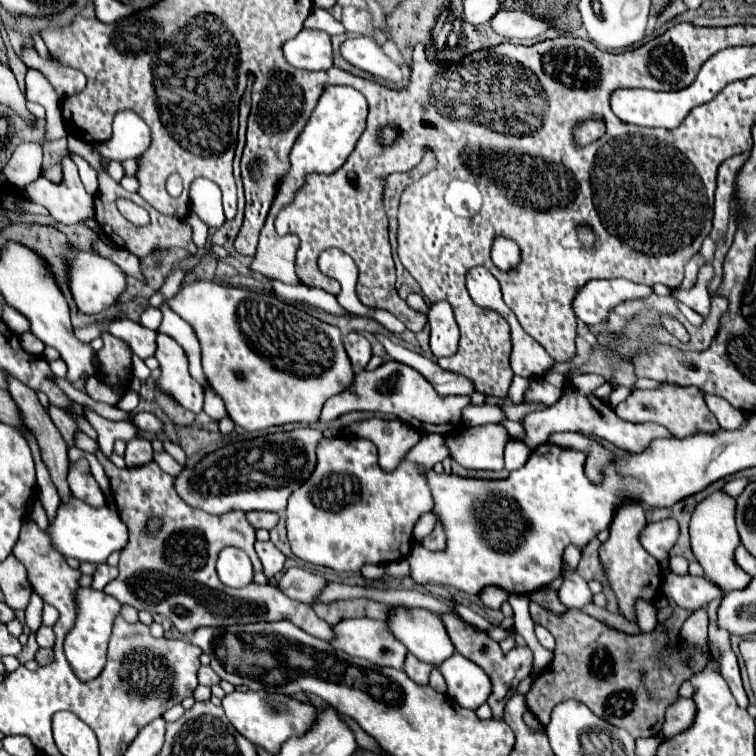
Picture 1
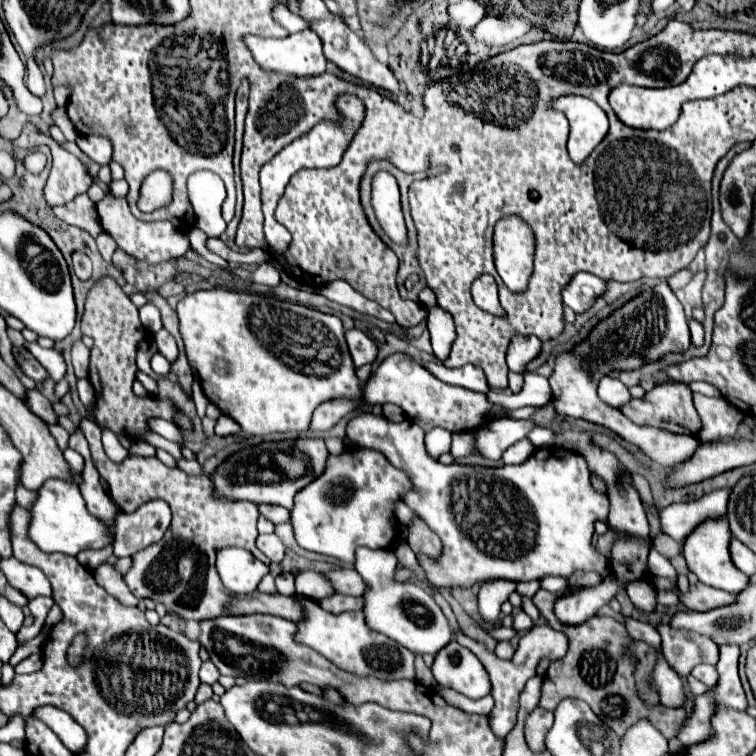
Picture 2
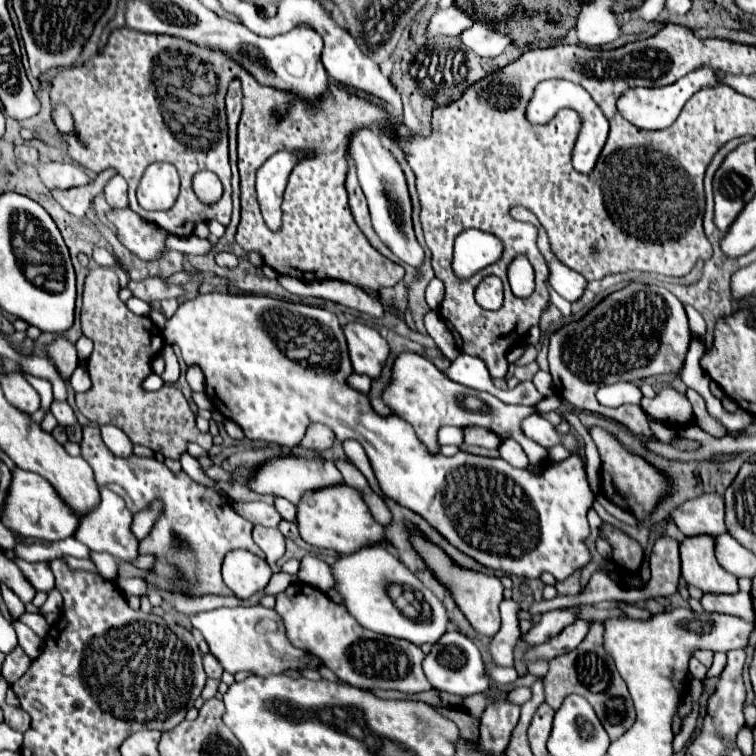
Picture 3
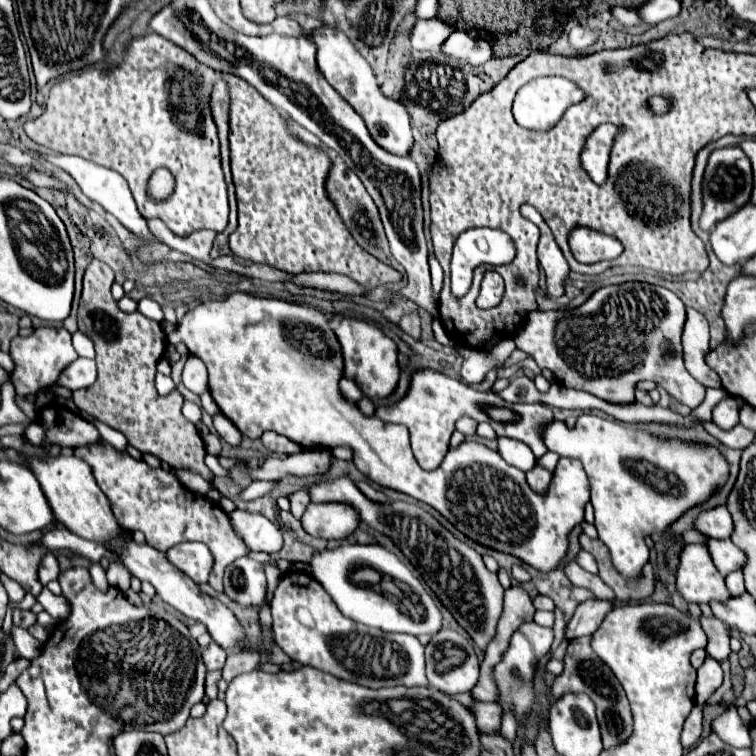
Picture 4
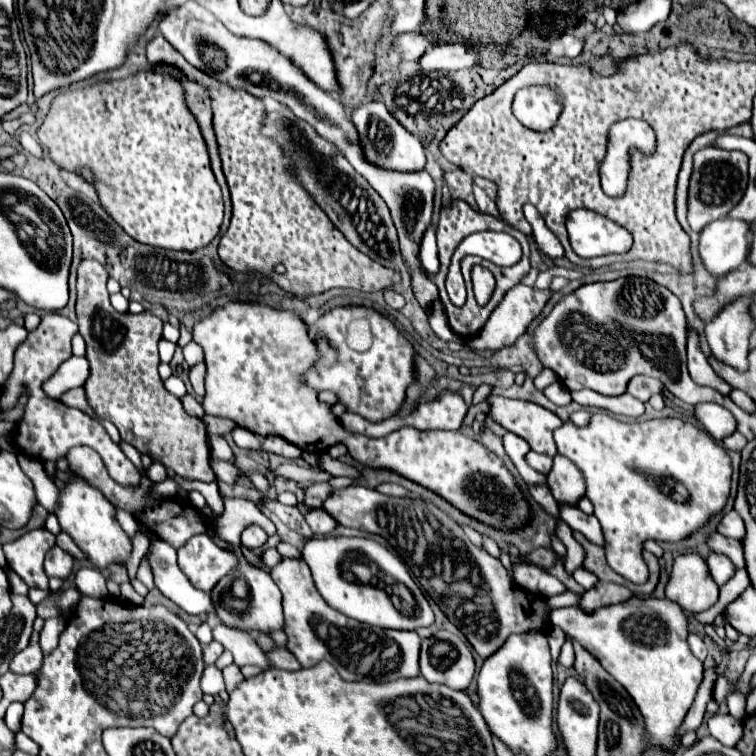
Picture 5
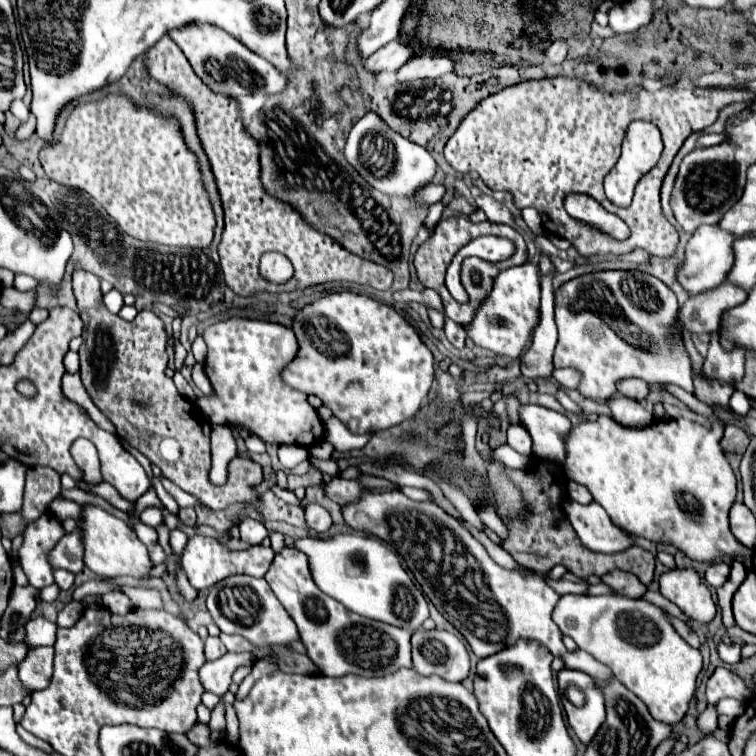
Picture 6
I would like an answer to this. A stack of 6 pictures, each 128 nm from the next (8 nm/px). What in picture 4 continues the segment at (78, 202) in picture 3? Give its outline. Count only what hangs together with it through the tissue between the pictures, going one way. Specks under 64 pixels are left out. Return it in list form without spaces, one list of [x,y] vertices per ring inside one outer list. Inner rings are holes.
[[[16,168],[16,170],[20,170],[16,174],[24,174],[34,186],[52,186],[52,188],[60,188],[60,190],[64,188],[64,184],[60,184],[58,180],[54,180],[50,176],[44,176],[44,174],[38,174],[34,170],[26,170],[26,168]]]

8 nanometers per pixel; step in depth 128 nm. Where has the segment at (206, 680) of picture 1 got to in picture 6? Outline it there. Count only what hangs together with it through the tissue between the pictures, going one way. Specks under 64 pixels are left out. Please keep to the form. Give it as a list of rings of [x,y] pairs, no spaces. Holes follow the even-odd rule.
[[[208,636],[204,640],[204,654],[206,654],[206,660],[216,660],[226,654],[226,648],[218,636]]]

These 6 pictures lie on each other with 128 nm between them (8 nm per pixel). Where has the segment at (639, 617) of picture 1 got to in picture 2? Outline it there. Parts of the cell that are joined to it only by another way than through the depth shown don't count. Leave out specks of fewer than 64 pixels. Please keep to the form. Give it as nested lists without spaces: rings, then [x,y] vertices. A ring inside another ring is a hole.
[[[634,580],[626,588],[632,604],[644,612],[650,612],[656,608],[656,590],[646,580]]]

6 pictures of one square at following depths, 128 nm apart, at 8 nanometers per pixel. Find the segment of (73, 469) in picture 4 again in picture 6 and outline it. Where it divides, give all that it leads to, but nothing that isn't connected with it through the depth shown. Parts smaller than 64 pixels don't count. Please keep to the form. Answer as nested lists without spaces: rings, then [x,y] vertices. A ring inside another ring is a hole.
[[[86,504],[82,512],[82,532],[84,532],[84,564],[98,576],[104,578],[120,578],[120,576],[134,576],[146,578],[154,568],[148,548],[138,540],[134,530],[120,518],[108,514],[106,510]]]

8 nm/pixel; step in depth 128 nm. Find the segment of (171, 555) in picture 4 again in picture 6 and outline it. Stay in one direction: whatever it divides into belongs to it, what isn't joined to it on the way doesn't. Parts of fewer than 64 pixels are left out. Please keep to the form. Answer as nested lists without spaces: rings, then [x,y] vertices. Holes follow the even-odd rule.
[[[190,536],[186,548],[184,548],[184,554],[182,554],[182,570],[186,574],[186,578],[190,580],[190,584],[196,588],[196,590],[204,590],[204,588],[210,588],[214,586],[216,582],[228,578],[228,576],[234,576],[234,574],[250,574],[250,576],[256,576],[256,578],[262,578],[268,568],[270,568],[270,562],[274,558],[274,552],[272,548],[264,548],[264,546],[252,546],[244,552],[228,552],[226,548],[222,548],[218,544],[218,540],[214,538],[206,538],[206,536]]]

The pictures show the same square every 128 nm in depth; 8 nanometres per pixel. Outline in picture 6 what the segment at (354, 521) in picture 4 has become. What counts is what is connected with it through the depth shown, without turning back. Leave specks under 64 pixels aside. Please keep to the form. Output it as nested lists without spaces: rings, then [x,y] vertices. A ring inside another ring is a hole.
[[[308,504],[304,510],[306,510],[306,524],[310,530],[322,534],[332,526],[332,518],[328,510],[322,508],[320,504]]]

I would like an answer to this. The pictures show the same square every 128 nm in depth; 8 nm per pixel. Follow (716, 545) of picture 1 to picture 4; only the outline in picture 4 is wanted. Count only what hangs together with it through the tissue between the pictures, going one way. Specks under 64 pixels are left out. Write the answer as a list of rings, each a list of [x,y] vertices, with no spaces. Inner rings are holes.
[[[686,544],[680,552],[676,570],[676,592],[688,604],[724,602],[730,592],[724,584],[724,576],[712,564],[708,548],[704,544]]]

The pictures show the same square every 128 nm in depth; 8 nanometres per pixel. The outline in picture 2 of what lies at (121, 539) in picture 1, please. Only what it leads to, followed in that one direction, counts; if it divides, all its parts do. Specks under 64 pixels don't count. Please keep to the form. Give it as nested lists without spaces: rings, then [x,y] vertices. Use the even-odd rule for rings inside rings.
[[[66,448],[64,452],[66,452],[66,460],[68,460],[68,464],[72,466],[72,470],[74,470],[74,472],[80,472],[80,470],[84,468],[84,458],[82,458],[76,450],[72,450],[72,448]],[[46,480],[38,490],[38,496],[30,508],[28,536],[44,552],[64,552],[70,556],[76,556],[86,548],[104,548],[110,542],[106,526],[88,514],[78,486],[64,480]]]

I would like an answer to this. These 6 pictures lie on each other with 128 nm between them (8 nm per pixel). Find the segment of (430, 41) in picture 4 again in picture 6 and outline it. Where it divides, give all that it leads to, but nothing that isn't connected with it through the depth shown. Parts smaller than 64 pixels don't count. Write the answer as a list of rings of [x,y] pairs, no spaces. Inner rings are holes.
[[[398,40],[394,42],[388,42],[384,48],[376,50],[366,62],[364,62],[364,68],[368,72],[374,72],[374,74],[380,74],[380,72],[392,72],[392,70],[398,70],[400,66],[404,66],[408,60],[412,58],[412,50],[404,44],[400,44]]]

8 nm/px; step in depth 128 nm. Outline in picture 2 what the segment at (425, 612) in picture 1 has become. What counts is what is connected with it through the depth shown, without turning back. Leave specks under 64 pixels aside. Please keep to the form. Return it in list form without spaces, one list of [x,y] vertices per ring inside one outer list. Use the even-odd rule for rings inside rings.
[[[358,548],[354,570],[362,576],[362,580],[368,586],[362,594],[362,600],[364,600],[362,612],[364,612],[364,618],[366,618],[366,624],[368,624],[370,630],[386,634],[388,638],[392,638],[398,644],[406,646],[414,654],[426,654],[426,652],[436,654],[440,648],[444,648],[444,644],[448,644],[452,640],[452,630],[448,626],[448,620],[442,614],[440,606],[434,602],[434,598],[426,590],[422,590],[420,586],[416,586],[412,582],[400,582],[400,580],[394,578],[394,574],[396,574],[396,556],[390,548],[388,550]],[[406,600],[426,606],[426,616],[424,616],[424,620],[420,620],[422,624],[418,624],[418,620],[412,620],[404,612],[402,604]]]

